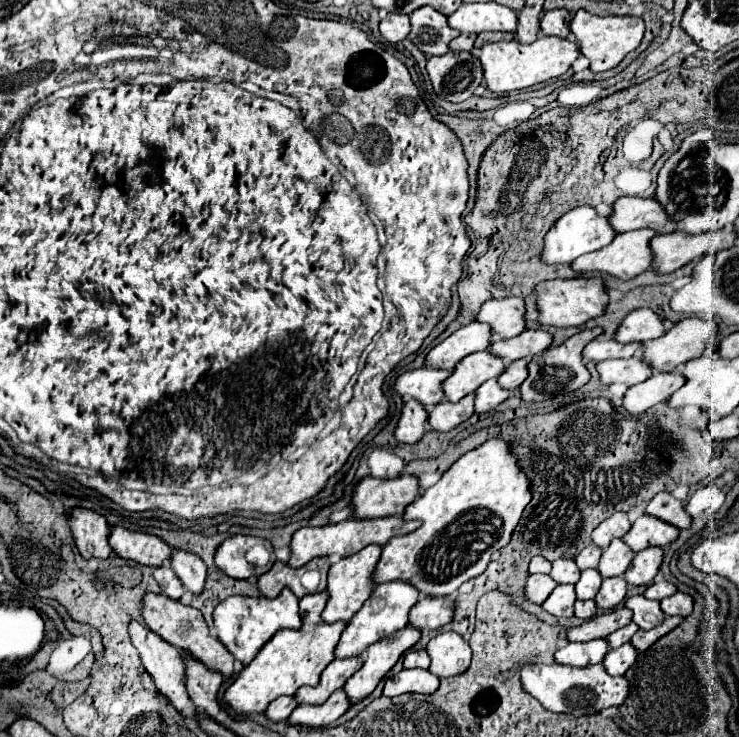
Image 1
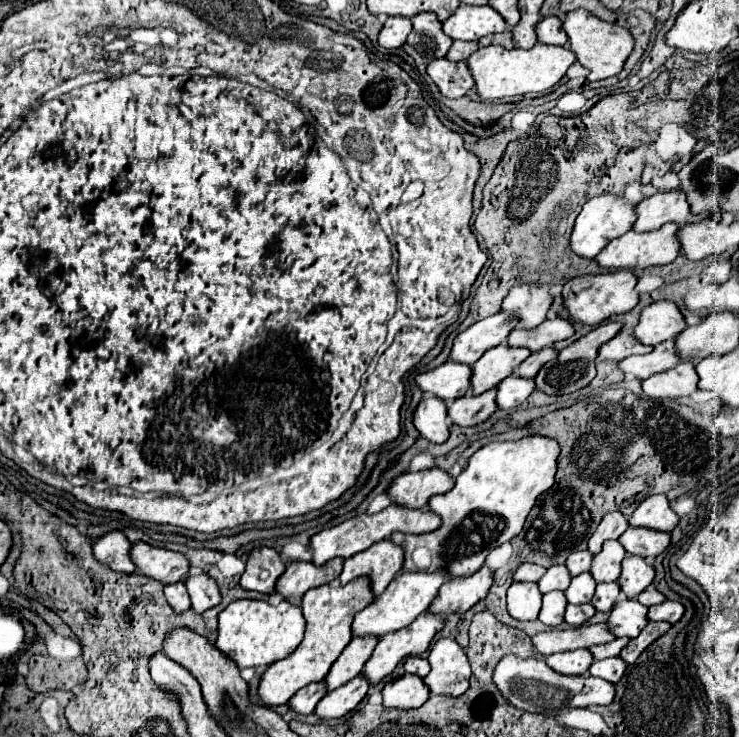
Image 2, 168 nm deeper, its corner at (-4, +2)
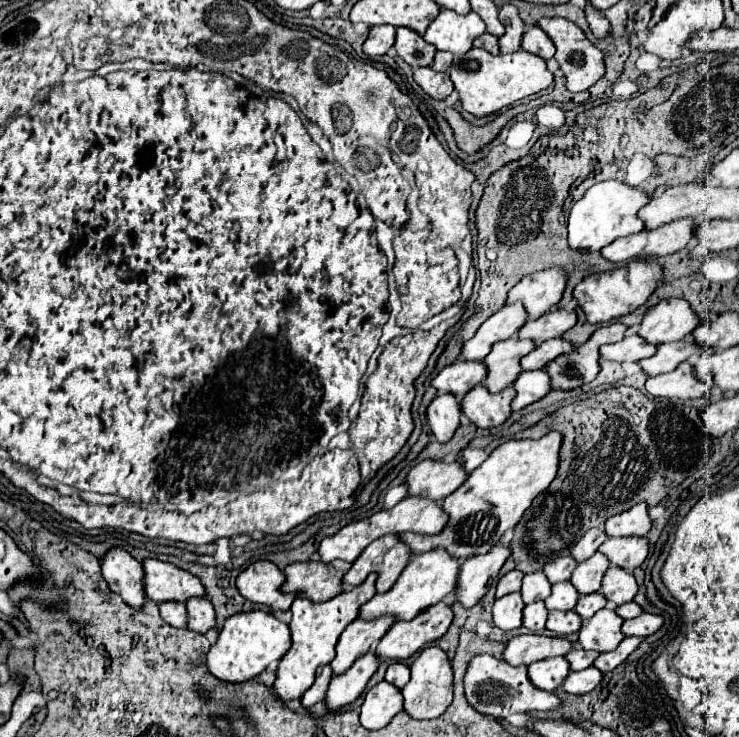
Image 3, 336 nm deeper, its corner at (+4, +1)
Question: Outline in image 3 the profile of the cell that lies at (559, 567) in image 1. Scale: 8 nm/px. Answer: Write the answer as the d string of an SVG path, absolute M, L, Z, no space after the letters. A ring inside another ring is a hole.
M536 571L536 573L524 575L520 595L522 595L522 601L528 605L528 603L534 603L534 601L546 599L550 589L552 589L552 585L546 583L546 577L542 575L542 571Z

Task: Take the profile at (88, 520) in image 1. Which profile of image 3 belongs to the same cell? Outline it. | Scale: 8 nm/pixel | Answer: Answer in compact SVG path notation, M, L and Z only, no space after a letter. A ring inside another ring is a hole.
M114 549L102 559L102 573L110 585L110 591L118 593L124 603L136 611L144 607L144 569L140 561L122 549Z

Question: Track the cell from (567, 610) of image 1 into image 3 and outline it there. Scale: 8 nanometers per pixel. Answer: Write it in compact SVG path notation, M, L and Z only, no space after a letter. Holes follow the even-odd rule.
M542 601L538 603L530 603L524 607L524 615L522 615L522 625L526 629L530 629L532 633L542 633L544 631L544 625L546 625L546 607Z

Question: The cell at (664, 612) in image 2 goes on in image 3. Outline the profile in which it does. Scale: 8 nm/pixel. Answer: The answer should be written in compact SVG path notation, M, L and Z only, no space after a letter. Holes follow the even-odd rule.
M642 613L636 619L628 619L622 623L622 633L626 637L638 635L638 637L648 637L652 633L656 633L662 627L664 619L660 615L652 615L652 613Z

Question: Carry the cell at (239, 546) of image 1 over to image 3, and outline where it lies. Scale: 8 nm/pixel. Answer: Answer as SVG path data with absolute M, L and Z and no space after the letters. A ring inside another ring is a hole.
M256 561L246 571L242 571L236 579L238 591L252 603L268 605L270 609L288 611L292 601L298 597L296 593L280 593L284 585L284 573L270 561Z

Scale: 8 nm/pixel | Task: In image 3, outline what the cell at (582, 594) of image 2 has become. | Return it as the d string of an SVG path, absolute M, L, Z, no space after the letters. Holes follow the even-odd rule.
M562 581L562 583L552 585L552 593L544 599L544 605L548 611L552 611L552 609L570 611L570 609L574 609L578 597L580 595L578 595L578 591L574 591L574 585L568 581Z

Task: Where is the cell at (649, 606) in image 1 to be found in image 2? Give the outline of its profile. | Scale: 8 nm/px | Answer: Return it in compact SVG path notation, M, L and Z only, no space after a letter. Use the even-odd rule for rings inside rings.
M622 598L612 608L606 624L616 636L634 638L648 624L648 606L640 604L636 598Z

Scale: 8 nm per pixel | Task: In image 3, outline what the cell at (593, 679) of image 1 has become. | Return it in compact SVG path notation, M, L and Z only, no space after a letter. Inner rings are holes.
M474 655L466 667L464 675L464 693L466 701L482 715L492 715L494 719L504 719L512 713L530 713L530 711L552 711L560 705L560 699L554 693L538 691L530 685L526 667L512 667L502 663L492 655Z

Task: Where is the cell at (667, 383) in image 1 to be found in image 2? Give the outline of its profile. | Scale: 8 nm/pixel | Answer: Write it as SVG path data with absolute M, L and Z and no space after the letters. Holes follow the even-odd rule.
M678 362L674 368L642 380L642 392L648 398L678 398L690 396L696 390L696 384L698 374L692 362Z

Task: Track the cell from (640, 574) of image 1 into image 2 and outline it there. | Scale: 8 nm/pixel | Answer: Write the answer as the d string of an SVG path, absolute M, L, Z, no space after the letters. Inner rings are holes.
M626 556L622 562L622 576L620 576L618 584L626 598L634 598L652 584L654 576L656 576L656 570L646 558Z

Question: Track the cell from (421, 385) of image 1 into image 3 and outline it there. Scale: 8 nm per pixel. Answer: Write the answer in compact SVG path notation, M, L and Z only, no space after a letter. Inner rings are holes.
M454 361L452 365L444 367L432 381L438 393L452 393L460 399L480 385L486 379L486 365L484 361Z

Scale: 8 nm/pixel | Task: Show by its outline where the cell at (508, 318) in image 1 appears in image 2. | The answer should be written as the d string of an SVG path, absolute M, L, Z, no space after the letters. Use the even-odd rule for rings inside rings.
M518 284L504 298L502 312L512 314L518 320L518 328L532 330L546 320L550 304L552 296L548 294L548 286Z

